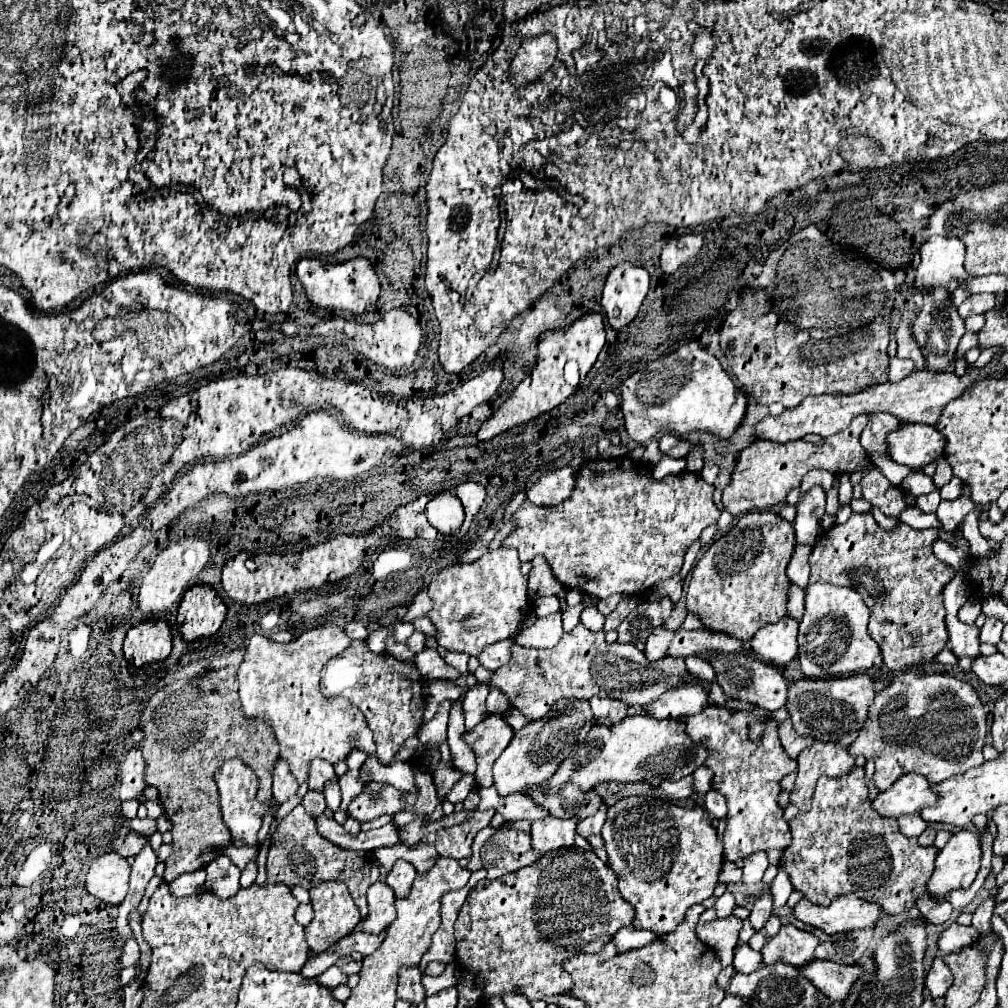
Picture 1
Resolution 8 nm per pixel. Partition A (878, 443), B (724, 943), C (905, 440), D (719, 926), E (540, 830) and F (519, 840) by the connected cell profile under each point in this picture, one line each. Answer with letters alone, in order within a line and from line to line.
A
B D
C
E
F

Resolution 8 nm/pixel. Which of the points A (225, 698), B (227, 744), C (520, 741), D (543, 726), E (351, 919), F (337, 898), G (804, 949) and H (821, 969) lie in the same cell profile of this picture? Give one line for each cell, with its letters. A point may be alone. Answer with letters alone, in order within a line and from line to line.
A B
C D
E F
G
H

